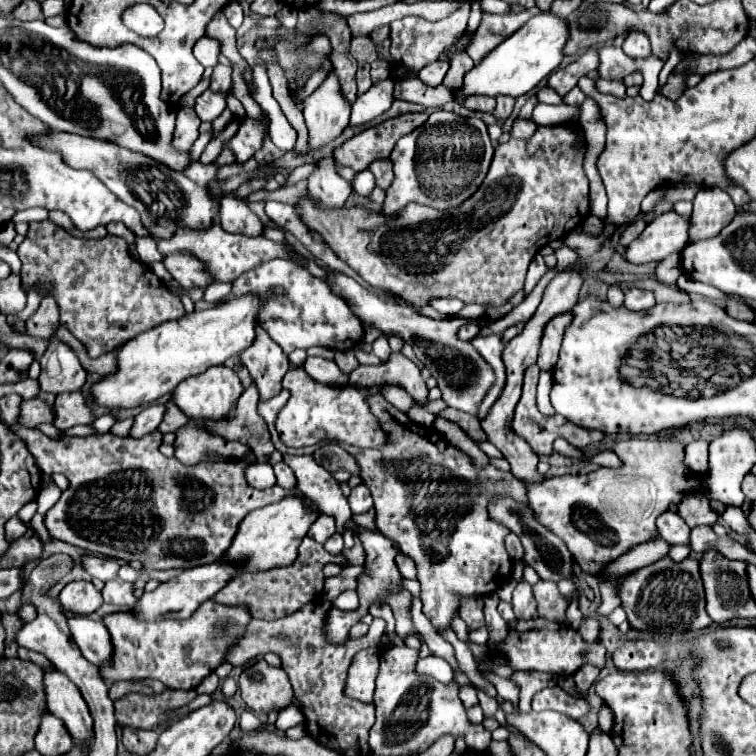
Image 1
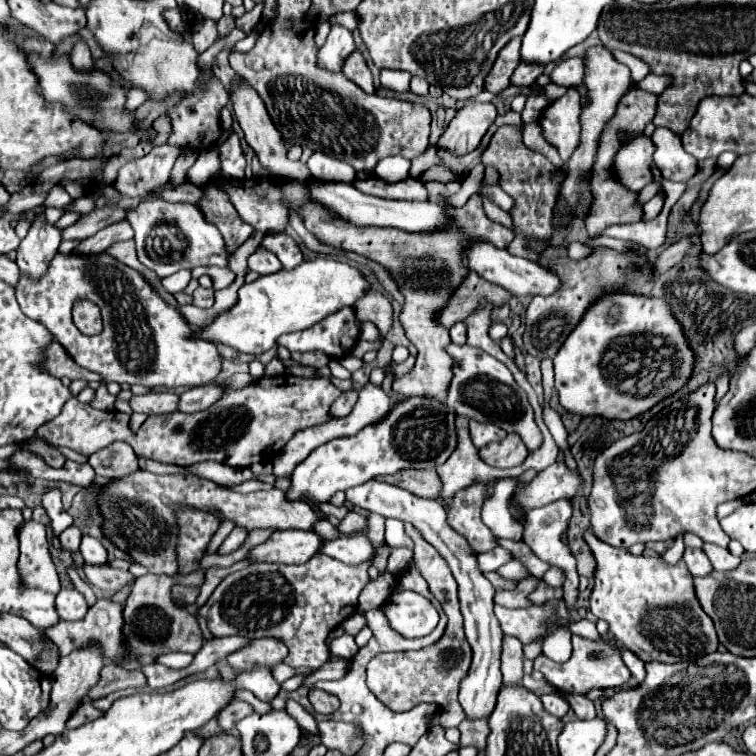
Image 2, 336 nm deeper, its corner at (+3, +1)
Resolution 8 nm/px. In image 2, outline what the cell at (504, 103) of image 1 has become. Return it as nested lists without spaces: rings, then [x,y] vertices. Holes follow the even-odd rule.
[[[518,65],[514,75],[512,75],[512,83],[514,85],[532,85],[544,71],[544,65]]]

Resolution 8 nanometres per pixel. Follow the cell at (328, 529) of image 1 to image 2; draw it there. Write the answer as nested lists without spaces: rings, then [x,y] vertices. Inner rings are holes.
[[[364,533],[344,535],[344,537],[336,537],[332,541],[326,541],[322,547],[322,553],[326,553],[328,557],[334,557],[346,565],[360,565],[360,563],[374,559],[374,547]]]

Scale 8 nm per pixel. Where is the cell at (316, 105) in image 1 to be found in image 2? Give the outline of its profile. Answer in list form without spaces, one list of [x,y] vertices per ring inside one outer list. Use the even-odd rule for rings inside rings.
[[[332,25],[332,31],[324,43],[324,47],[320,49],[320,57],[318,57],[318,65],[328,69],[328,71],[340,71],[344,59],[354,51],[354,39],[352,39],[352,31],[348,31],[342,25]]]

